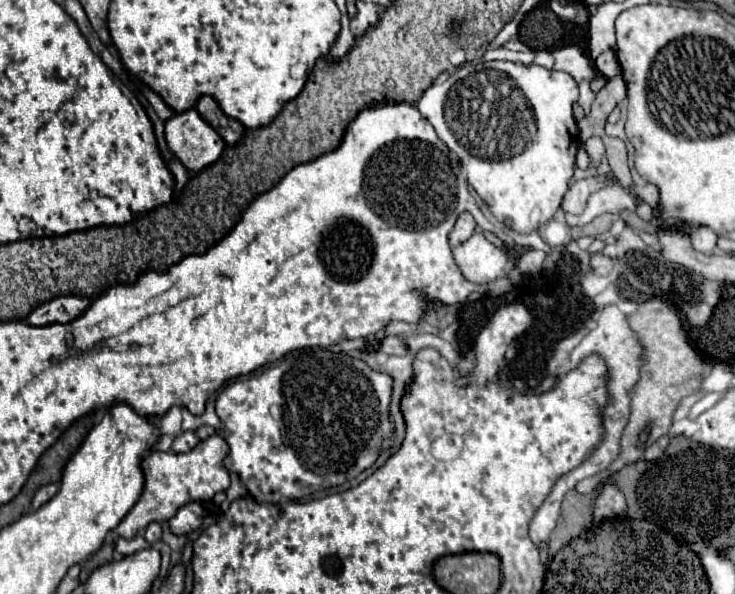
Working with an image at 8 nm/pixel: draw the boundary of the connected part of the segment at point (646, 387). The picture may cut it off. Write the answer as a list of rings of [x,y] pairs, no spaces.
[[[655,297],[641,303],[639,309],[629,315],[629,325],[645,347],[645,365],[641,367],[641,379],[635,385],[633,395],[631,395],[631,419],[621,439],[621,455],[613,461],[613,465],[607,471],[579,481],[579,485],[575,487],[579,493],[591,493],[593,489],[599,487],[599,483],[603,483],[615,471],[643,459],[645,447],[649,443],[653,445],[661,435],[669,433],[673,413],[677,405],[681,403],[681,399],[697,393],[701,389],[703,379],[715,367],[713,361],[705,359],[699,351],[693,349],[677,309],[663,299]]]

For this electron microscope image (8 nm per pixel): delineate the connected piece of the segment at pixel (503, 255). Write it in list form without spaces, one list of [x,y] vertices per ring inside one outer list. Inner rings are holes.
[[[481,231],[473,233],[463,245],[455,247],[453,257],[463,277],[479,285],[507,277],[515,265],[509,253],[487,241]]]

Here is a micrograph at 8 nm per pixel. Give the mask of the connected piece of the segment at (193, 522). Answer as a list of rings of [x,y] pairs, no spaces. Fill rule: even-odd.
[[[187,503],[177,511],[177,515],[173,519],[169,519],[169,527],[177,535],[185,535],[185,533],[199,529],[201,521],[203,521],[201,503]]]

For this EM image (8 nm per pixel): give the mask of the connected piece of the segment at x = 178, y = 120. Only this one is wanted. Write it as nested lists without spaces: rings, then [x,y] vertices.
[[[195,109],[175,113],[165,123],[165,137],[169,149],[189,171],[199,171],[215,163],[225,149],[225,141],[195,113]]]

